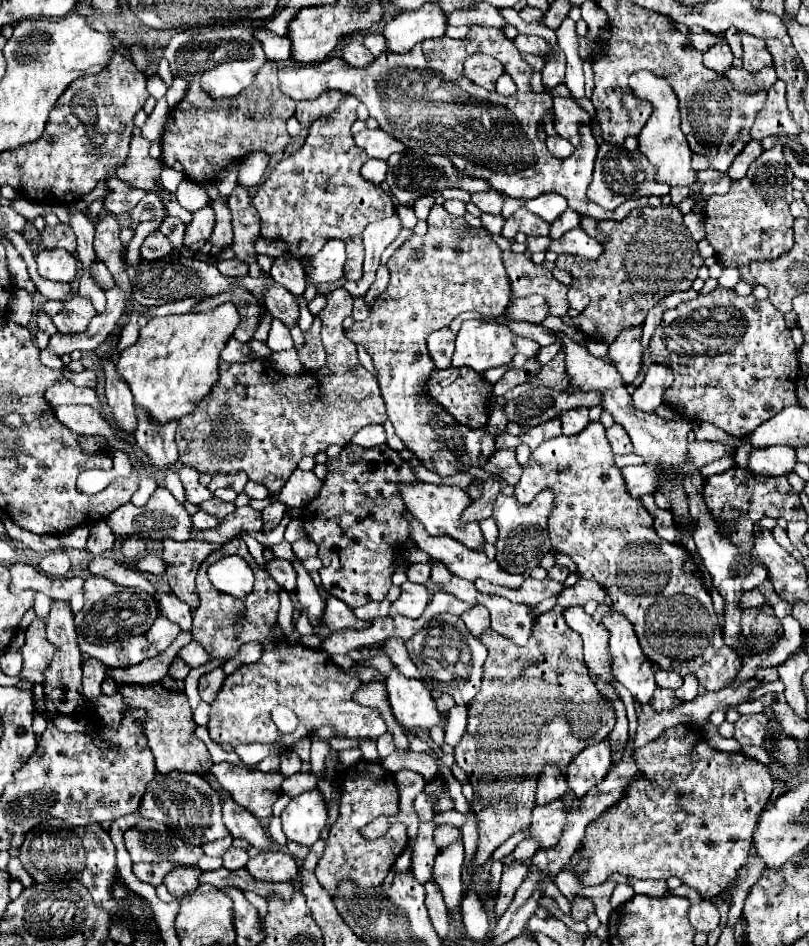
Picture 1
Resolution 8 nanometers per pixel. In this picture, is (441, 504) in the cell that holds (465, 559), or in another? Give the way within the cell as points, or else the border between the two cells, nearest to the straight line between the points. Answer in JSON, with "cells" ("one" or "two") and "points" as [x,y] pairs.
{"cells":"two","points":[[434,536],[449,535],[451,538],[455,538],[455,540],[462,542],[462,545],[467,546],[467,548],[482,551]]}

